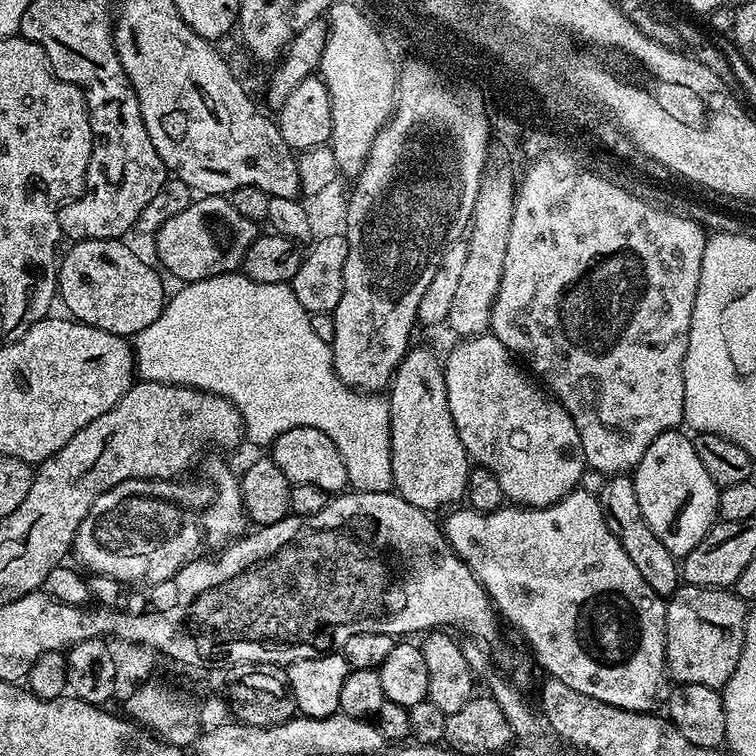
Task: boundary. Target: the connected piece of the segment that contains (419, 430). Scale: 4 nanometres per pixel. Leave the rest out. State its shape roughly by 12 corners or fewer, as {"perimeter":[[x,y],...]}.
{"perimeter":[[409,347],[386,396],[396,495],[465,499],[441,357]]}

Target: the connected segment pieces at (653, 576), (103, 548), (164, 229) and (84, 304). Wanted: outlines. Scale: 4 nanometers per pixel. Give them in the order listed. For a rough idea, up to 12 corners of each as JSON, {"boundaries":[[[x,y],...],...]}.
{"boundaries":[[[632,476],[598,488],[602,514],[650,590],[671,598],[682,568],[642,518]],[[127,480],[72,539],[124,586],[171,580],[202,544],[209,485]],[[228,196],[161,222],[159,267],[184,284],[237,271],[257,238]],[[118,240],[58,260],[67,315],[135,338],[166,303],[161,273]]]}

